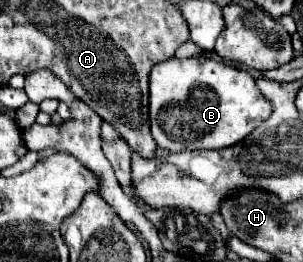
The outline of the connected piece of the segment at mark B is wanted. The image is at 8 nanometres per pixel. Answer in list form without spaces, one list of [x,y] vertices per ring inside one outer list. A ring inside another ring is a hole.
[[[168,59],[158,63],[150,75],[150,129],[158,147],[172,153],[186,149],[224,149],[244,139],[270,115],[270,103],[262,97],[250,73],[214,59]]]

